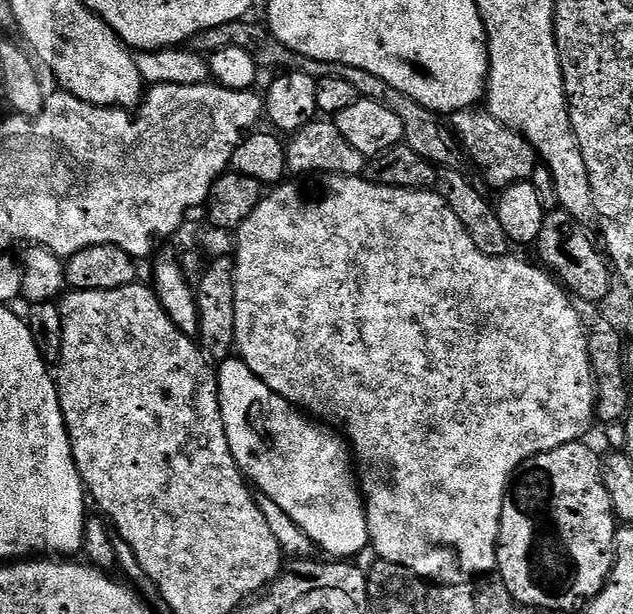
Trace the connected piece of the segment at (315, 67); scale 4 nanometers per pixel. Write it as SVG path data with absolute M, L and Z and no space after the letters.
M248 19L238 20L204 30L200 34L193 35L186 47L201 55L214 54L220 48L244 49L256 61L258 67L264 71L272 69L271 71L288 70L296 73L308 73L308 77L316 80L340 77L344 81L348 81L348 85L352 85L352 89L356 89L356 93L361 98L376 101L380 105L384 105L384 109L392 109L392 113L396 113L396 117L400 117L400 121L404 125L405 146L416 149L416 153L420 153L420 157L424 157L439 169L458 169L463 166L461 163L462 159L464 163L464 152L458 141L458 136L447 126L443 116L438 112L429 111L424 105L412 101L412 97L400 93L400 89L392 89L392 85L388 85L388 81L380 81L380 77L372 77L372 73L368 73L364 69L345 67L343 63L316 61L312 57L296 53L271 34L265 24L250 22L251 20Z

